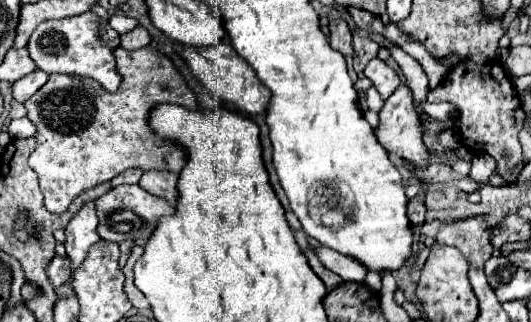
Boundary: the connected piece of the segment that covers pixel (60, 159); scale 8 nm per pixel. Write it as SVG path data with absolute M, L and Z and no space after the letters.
M152 46L140 48L140 50L114 50L116 58L116 72L122 76L120 88L122 92L108 92L102 88L96 80L84 78L84 76L72 76L72 74L52 74L48 82L30 98L24 102L28 110L28 118L36 124L36 150L30 154L28 164L40 178L40 188L46 198L46 210L60 214L68 210L68 204L82 194L84 190L108 182L114 176L122 174L128 168L140 168L140 170L170 170L180 172L186 164L186 150L180 148L180 144L174 144L162 136L158 136L148 126L148 116L156 104L178 104L190 110L200 108L194 92L184 82L182 74L174 68L172 60L166 58L162 52L158 52Z

